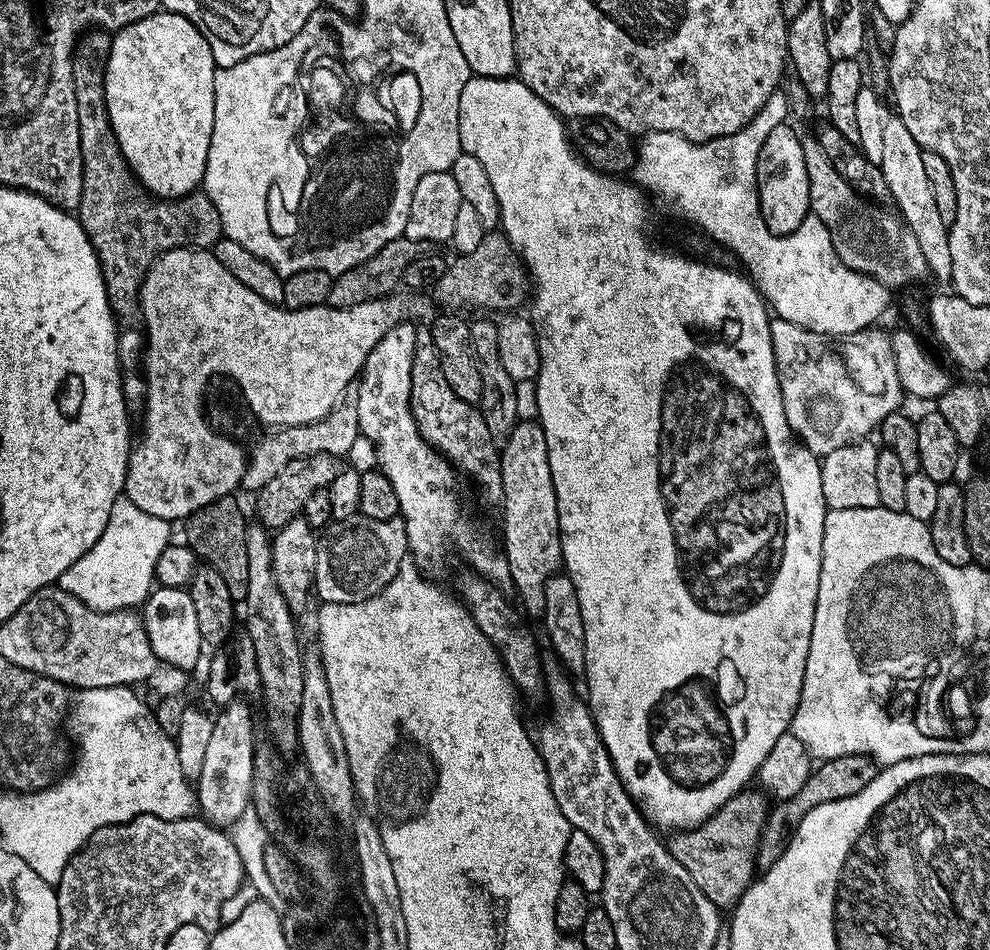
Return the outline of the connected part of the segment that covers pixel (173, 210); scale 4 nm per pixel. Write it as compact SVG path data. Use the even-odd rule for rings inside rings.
M88 30L79 37L75 53L72 57L72 65L74 66L74 102L78 102L78 142L82 150L82 182L84 189L82 190L82 198L79 206L76 207L75 215L78 217L82 230L86 230L86 238L94 246L94 250L98 254L98 262L100 263L100 272L104 275L104 285L106 286L106 294L108 301L112 307L112 313L116 315L117 325L121 329L128 328L132 324L132 315L135 317L140 311L140 288L144 285L144 279L149 270L154 266L156 259L162 254L166 254L175 248L198 248L208 250L216 244L222 237L224 227L218 218L218 210L210 202L210 198L203 190L191 192L189 196L179 200L162 200L152 195L151 192L145 192L140 181L132 172L132 167L126 162L126 158L120 152L118 146L118 138L114 134L114 130L110 126L110 114L106 110L106 82L104 81L104 71L106 70L106 62L110 54L110 46L112 45L112 36L103 30Z

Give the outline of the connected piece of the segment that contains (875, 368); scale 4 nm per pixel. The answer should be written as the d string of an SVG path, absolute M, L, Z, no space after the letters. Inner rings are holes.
M779 318L772 320L770 338L774 346L774 362L776 363L776 373L778 374L778 386L782 390L782 402L786 410L786 422L791 426L793 432L796 433L800 443L808 447L818 458L828 456L834 450L838 450L847 444L854 444L871 437L879 429L882 421L889 414L901 407L900 396L902 397L902 389L900 387L900 379L898 378L898 366L894 362L892 337L887 331L885 333L876 331L865 330L863 332L855 332L849 336L827 336L826 334L818 334L814 330L806 330L802 326L794 326L794 322L786 322Z

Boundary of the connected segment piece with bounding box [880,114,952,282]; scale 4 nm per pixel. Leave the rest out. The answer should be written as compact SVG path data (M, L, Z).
M896 114L885 115L883 131L884 149L880 168L882 174L885 175L886 185L889 186L891 203L896 203L895 211L914 234L919 248L922 249L922 254L926 254L929 273L944 282L951 281L952 262L950 260L950 238L948 237L950 225L942 222L938 214L934 194L930 190L930 182L926 179L926 170L922 167L922 154L925 149L921 148L914 134L906 130L906 122L902 122Z

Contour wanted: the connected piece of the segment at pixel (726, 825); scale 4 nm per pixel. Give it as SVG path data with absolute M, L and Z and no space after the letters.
M752 791L739 792L706 822L696 828L673 831L672 840L667 841L669 852L686 866L686 874L694 878L698 890L702 890L702 894L721 910L735 908L758 872L756 848L760 844L760 832L768 820L770 803L763 791Z

